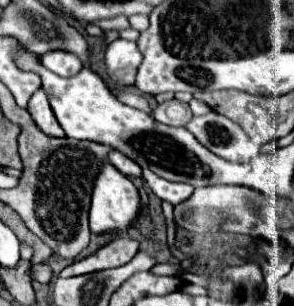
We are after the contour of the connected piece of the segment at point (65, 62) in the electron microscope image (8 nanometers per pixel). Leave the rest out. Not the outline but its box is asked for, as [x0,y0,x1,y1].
[39,50,83,78]

